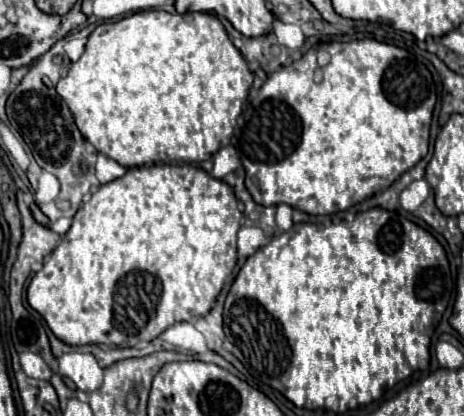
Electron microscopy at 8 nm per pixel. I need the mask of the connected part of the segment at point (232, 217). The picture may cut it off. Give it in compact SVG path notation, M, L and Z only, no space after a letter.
M154 164L154 166L138 166L128 168L128 172L122 178L116 178L108 184L102 184L98 190L92 192L92 196L82 204L82 208L74 214L70 230L60 238L54 252L48 256L48 262L44 262L42 270L34 274L28 286L28 304L46 320L54 336L66 344L80 346L80 344L106 344L106 346L140 346L150 340L154 340L160 332L164 332L168 326L176 322L188 322L198 316L208 314L208 310L214 306L216 296L220 294L226 278L232 274L236 266L236 232L242 224L242 212L238 198L234 196L232 188L212 178L206 170L190 166L190 164Z

